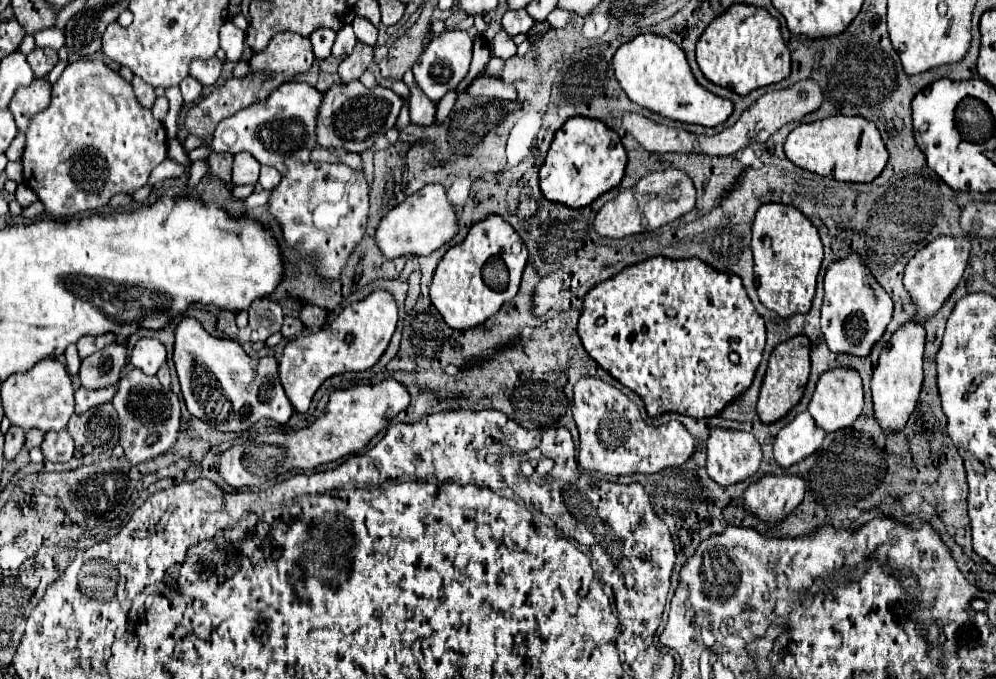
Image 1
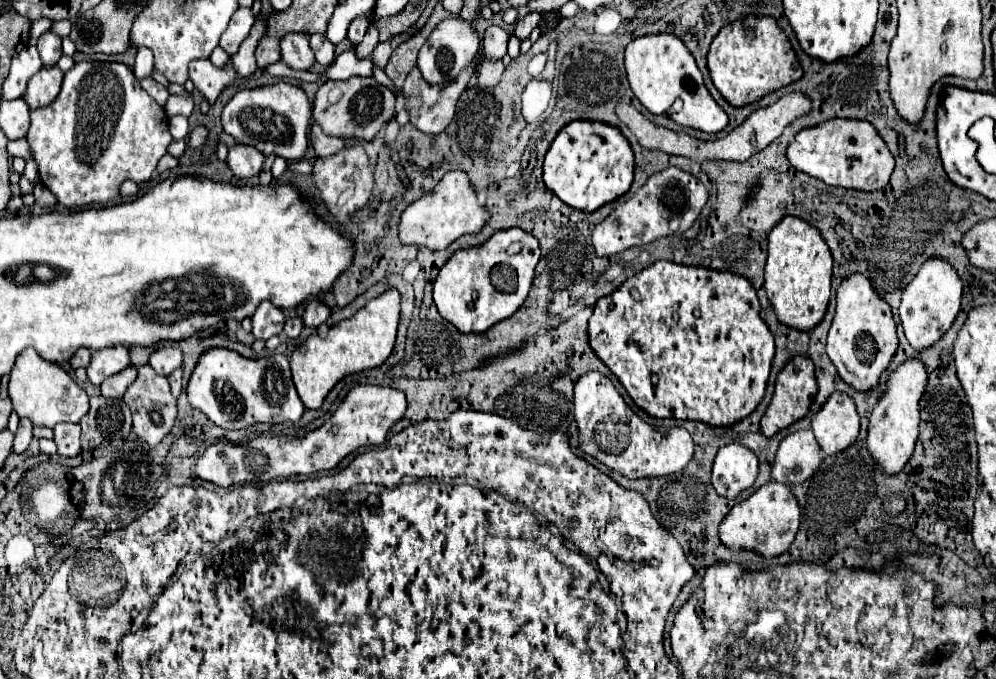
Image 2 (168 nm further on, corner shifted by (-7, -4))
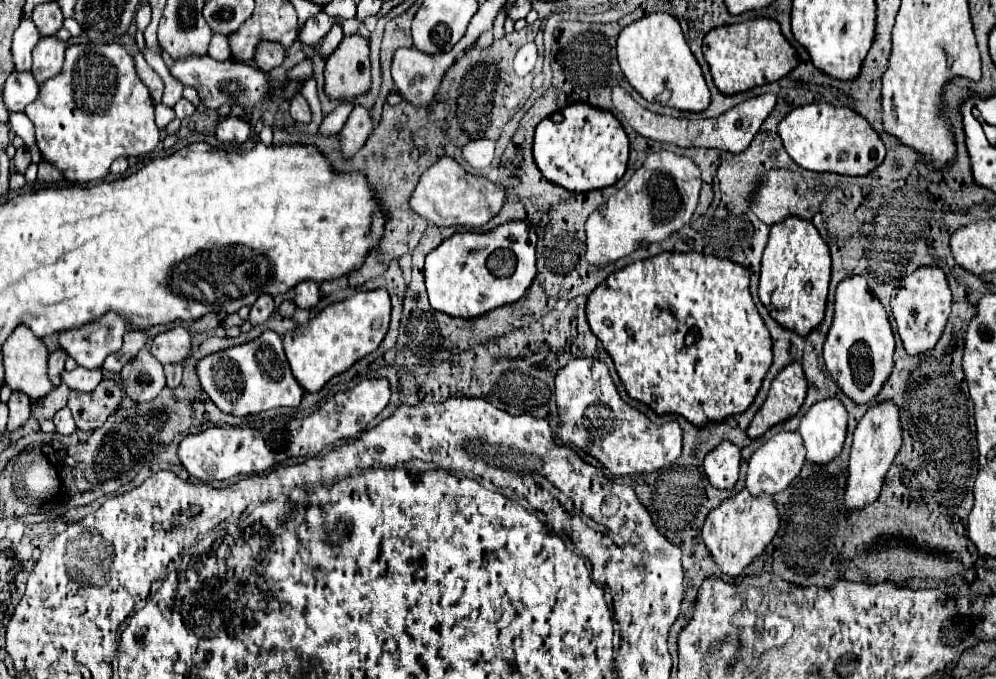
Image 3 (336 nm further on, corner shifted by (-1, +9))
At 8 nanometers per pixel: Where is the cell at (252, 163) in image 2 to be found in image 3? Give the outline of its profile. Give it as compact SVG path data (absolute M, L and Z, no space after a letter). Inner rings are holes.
M226 117L218 123L216 127L216 137L222 143L236 141L236 143L246 143L250 137L250 125L242 117Z

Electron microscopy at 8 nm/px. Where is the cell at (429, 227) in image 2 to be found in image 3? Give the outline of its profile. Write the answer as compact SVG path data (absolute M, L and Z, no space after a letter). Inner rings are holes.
M442 157L420 177L420 183L410 199L410 205L420 217L426 217L438 227L448 225L482 227L500 213L506 199L504 195L506 195L504 185L492 183L482 175L470 175L452 157Z

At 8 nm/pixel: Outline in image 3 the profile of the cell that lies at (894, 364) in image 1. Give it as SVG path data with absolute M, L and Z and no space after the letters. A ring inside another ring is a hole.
M880 403L880 405L870 407L854 431L846 491L844 491L846 513L864 509L866 505L878 499L882 483L884 483L884 475L890 469L900 447L902 447L902 425L900 425L898 407L894 403Z

